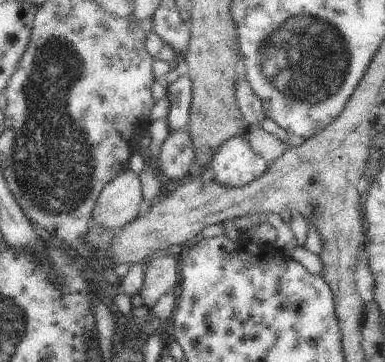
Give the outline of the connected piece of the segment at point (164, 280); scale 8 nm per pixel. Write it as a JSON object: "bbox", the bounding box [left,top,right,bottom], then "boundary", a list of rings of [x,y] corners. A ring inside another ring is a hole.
{"bbox":[141,256,182,308],"boundary":[[[163,256],[152,259],[147,268],[147,278],[145,280],[145,287],[141,293],[150,308],[157,307],[163,296],[166,296],[177,286],[177,282],[182,277],[182,263],[181,259],[173,256]]]}

